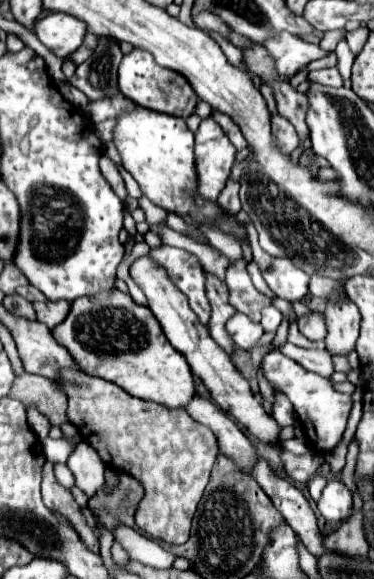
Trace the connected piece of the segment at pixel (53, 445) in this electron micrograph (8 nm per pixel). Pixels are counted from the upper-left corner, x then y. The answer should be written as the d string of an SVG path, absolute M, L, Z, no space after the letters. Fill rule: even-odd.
M45 438L43 440L43 452L45 452L47 460L51 460L51 462L67 462L67 458L71 456L73 450L75 450L75 446L69 444L65 438L59 438L59 440Z

